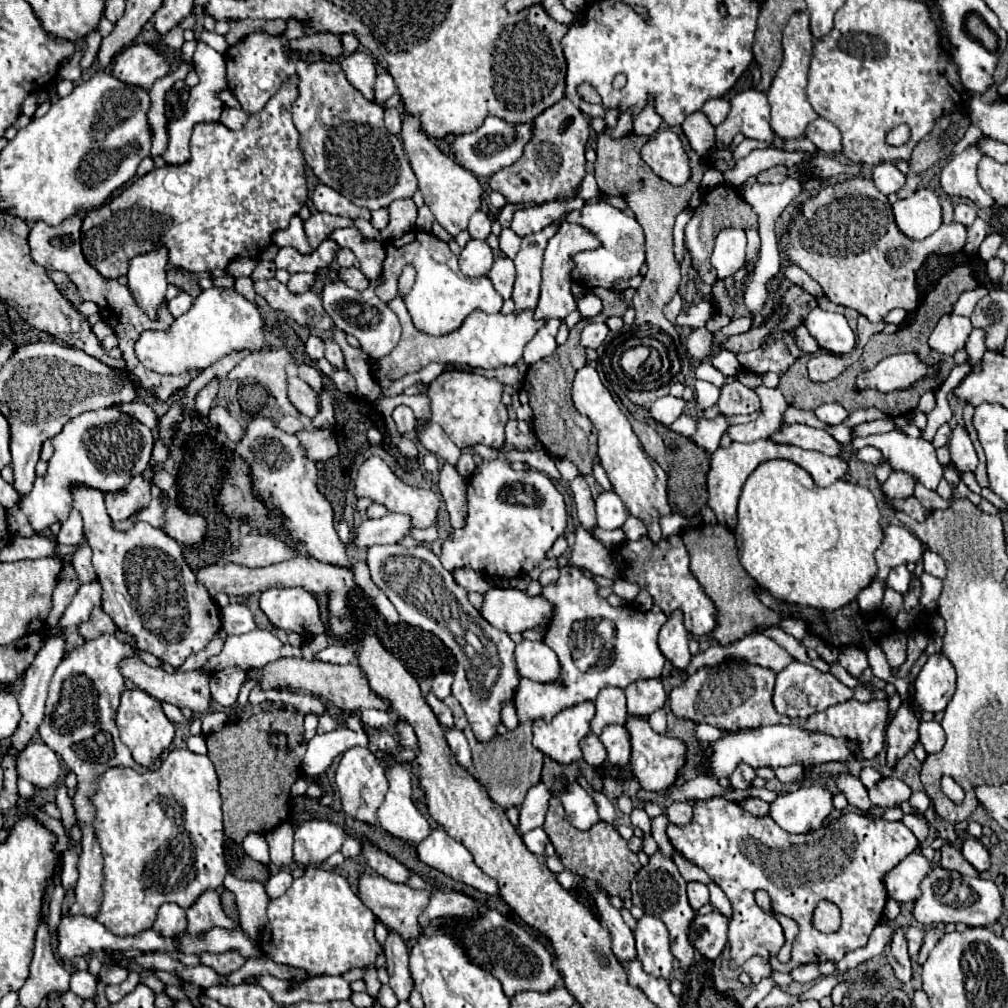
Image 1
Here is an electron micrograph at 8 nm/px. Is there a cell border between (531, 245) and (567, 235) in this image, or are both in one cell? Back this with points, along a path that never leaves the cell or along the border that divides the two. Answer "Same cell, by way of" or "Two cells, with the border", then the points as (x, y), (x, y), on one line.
Two cells, with the border (533, 311), (538, 305), (539, 291), (541, 291), (543, 255), (548, 240), (559, 230), (558, 225)

